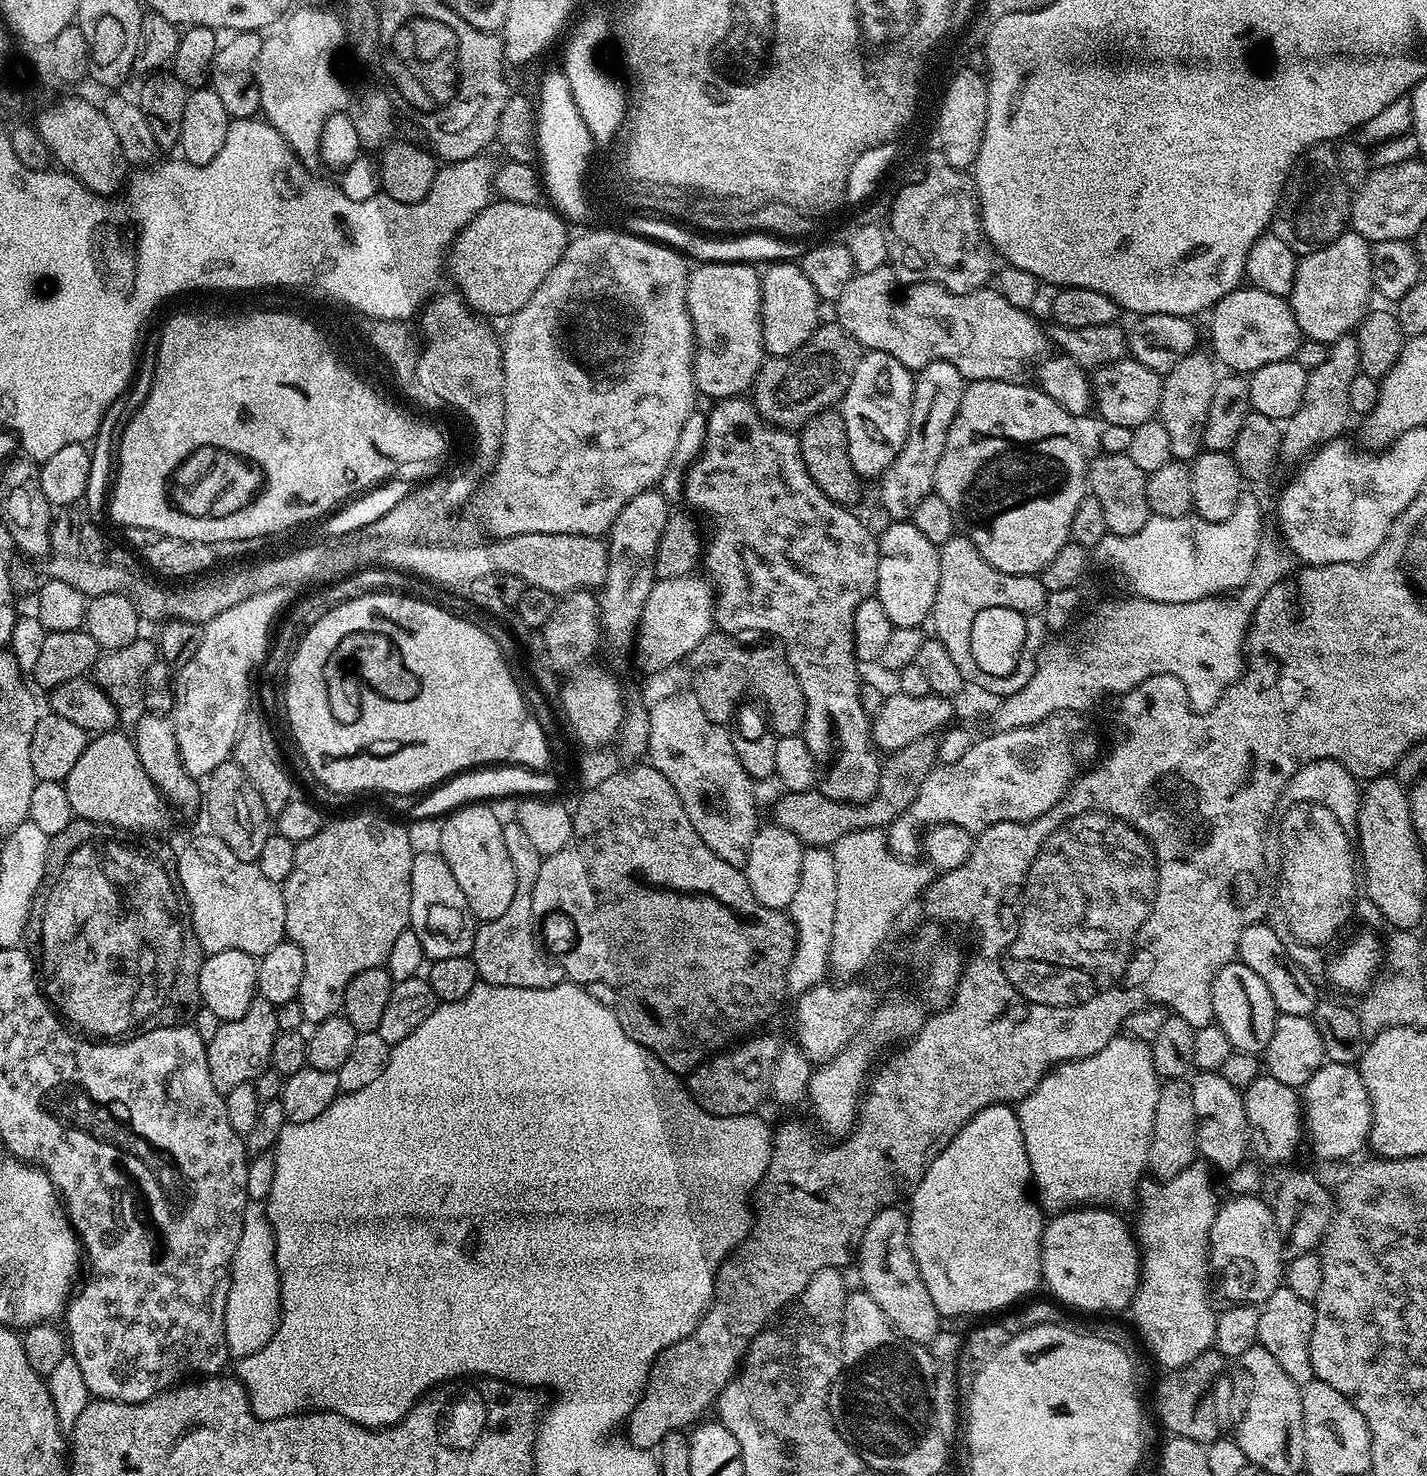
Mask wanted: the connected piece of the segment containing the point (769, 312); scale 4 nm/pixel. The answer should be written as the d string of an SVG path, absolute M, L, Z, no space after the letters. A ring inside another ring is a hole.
M796 262L769 263L760 277L760 321L764 350L768 356L789 356L807 344L816 332L821 298Z

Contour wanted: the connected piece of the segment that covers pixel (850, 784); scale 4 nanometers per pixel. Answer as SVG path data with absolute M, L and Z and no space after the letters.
M729 398L713 403L712 412L707 413L705 422L704 449L684 473L683 499L688 499L692 508L705 512L712 519L712 537L707 537L706 547L702 552L702 568L707 579L714 588L714 624L719 631L729 634L744 634L751 628L765 628L769 637L781 640L788 655L790 666L798 678L798 686L804 699L804 727L802 735L806 746L810 746L810 754L814 754L816 763L816 788L826 798L846 802L847 804L864 804L878 790L881 757L872 742L872 721L864 708L862 699L862 679L856 658L856 635L854 634L854 618L856 608L863 600L871 600L876 595L878 582L878 562L880 561L880 545L877 533L871 532L858 517L852 513L851 507L834 502L818 490L818 482L810 478L806 466L800 457L800 437L795 431L777 428L766 420L760 419L755 404L748 398Z

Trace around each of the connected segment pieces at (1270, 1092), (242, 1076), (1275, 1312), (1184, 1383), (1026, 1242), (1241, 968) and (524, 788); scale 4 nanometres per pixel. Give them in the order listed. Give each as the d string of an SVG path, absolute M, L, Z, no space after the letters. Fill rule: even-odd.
M1262 1074L1257 1080L1250 1082L1243 1093L1250 1144L1254 1152L1261 1156L1259 1159L1265 1165L1286 1163L1299 1150L1300 1144L1302 1148L1302 1141L1306 1136L1302 1100L1297 1089L1278 1082L1270 1075Z
M257 995L250 1002L250 1010L242 1018L225 1020L218 1026L218 1034L206 1041L208 1046L208 1065L210 1078L219 1092L234 1090L234 1086L251 1084L271 1065L274 1042L280 1032L276 1005L266 1002Z
M1281 1286L1259 1305L1259 1309L1256 1335L1258 1343L1266 1350L1270 1350L1270 1354L1278 1361L1278 1366L1286 1370L1286 1374L1295 1384L1309 1384L1314 1379L1314 1366L1310 1362L1310 1338L1314 1334L1316 1317L1313 1301L1298 1298L1294 1290Z
M1209 1350L1194 1358L1194 1362L1171 1369L1165 1375L1168 1377L1156 1388L1156 1412L1171 1435L1190 1438L1205 1446L1221 1439L1220 1420L1216 1417L1216 1396L1212 1393L1212 1387L1215 1386L1224 1364L1226 1357L1221 1352Z
M991 1104L978 1114L974 1114L970 1123L962 1126L960 1133L940 1151L938 1158L934 1158L934 1162L930 1162L926 1174L916 1183L916 1187L910 1193L912 1209L909 1207L906 1215L908 1217L908 1241L912 1247L916 1265L922 1274L922 1282L926 1282L926 1290L930 1290L930 1298L934 1298L934 1306L940 1311L941 1317L972 1316L975 1312L998 1311L997 1313L999 1313L1001 1310L1011 1309L1017 1302L1028 1298L1023 1298L1023 1296L1028 1296L1036 1287L1041 1287L1040 1244L1044 1241L1046 1216L1030 1191L1031 1184L1030 1158L1026 1154L1026 1142L1022 1138L1020 1118L1017 1109L1008 1104Z
M1233 962L1222 966L1214 978L1212 987L1214 1002L1214 1022L1230 1038L1233 1049L1237 1052L1263 1053L1264 1047L1270 1042L1270 1034L1274 1034L1274 1022L1278 1015L1276 1003L1266 990L1266 982L1250 970L1250 966Z
M501 765L473 769L464 773L457 773L449 777L443 784L437 785L419 800L412 808L412 820L438 818L463 807L468 803L490 802L492 798L506 798L516 796L539 796L541 798L555 795L558 788L557 778L551 771L529 770L520 766Z

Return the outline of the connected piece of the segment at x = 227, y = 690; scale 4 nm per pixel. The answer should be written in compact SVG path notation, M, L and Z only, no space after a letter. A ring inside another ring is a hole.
M282 586L266 590L262 594L254 594L254 598L246 598L246 602L238 602L238 606L230 606L230 610L222 610L222 614L203 625L197 652L189 661L179 665L175 673L174 703L170 719L178 738L178 754L182 758L182 766L194 778L208 777L215 768L229 763L236 751L236 739L246 724L244 715L248 712L248 699L254 696L251 676L253 678L258 666L264 663L265 656L269 654L274 625L281 613L289 607L290 599L286 591Z

